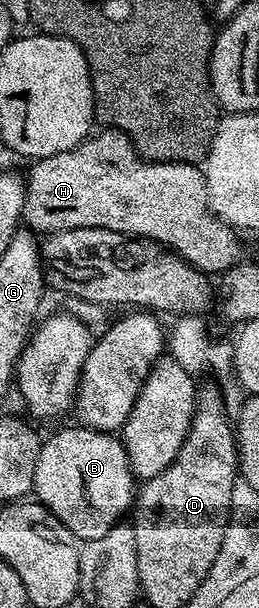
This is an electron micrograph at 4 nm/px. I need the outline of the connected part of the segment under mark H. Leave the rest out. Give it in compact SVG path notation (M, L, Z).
M107 127L102 131L106 132L100 133L99 136L97 134L91 135L70 152L61 152L55 156L46 156L43 160L35 160L29 165L31 167L30 173L25 173L24 176L26 197L24 198L24 206L22 207L22 220L29 231L35 234L41 234L41 232L61 234L73 228L103 228L104 230L112 230L123 238L153 240L155 244L161 244L163 248L173 249L182 259L187 260L194 267L199 268L207 274L221 274L239 263L241 256L238 255L242 252L241 246L238 245L239 237L233 228L228 227L223 220L218 219L210 211L206 194L206 178L203 169L198 164L159 164L157 162L147 162L135 152L134 143L119 128Z

